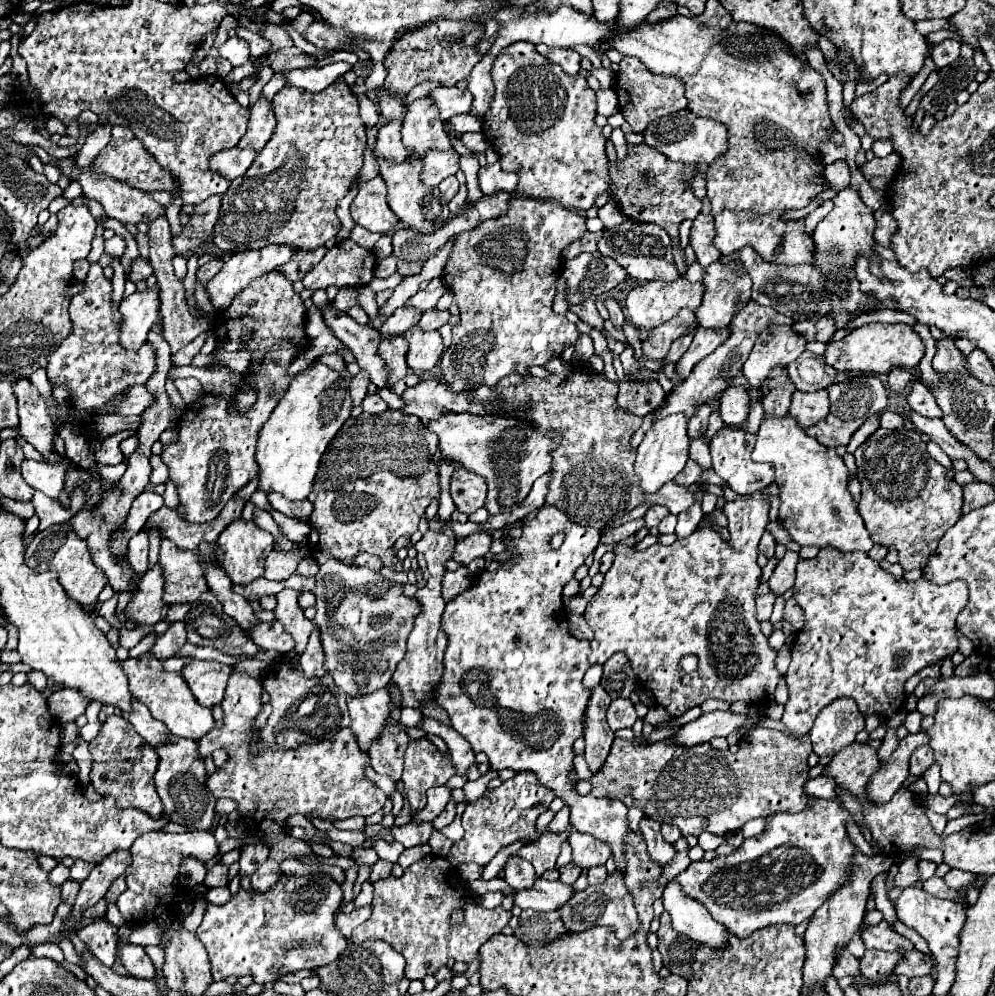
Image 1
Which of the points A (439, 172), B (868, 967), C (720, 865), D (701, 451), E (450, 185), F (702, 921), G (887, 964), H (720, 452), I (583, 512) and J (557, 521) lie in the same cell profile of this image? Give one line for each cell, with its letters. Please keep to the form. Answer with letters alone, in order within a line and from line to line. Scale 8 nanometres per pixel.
A
B G
C
D
E
F
H
I
J

